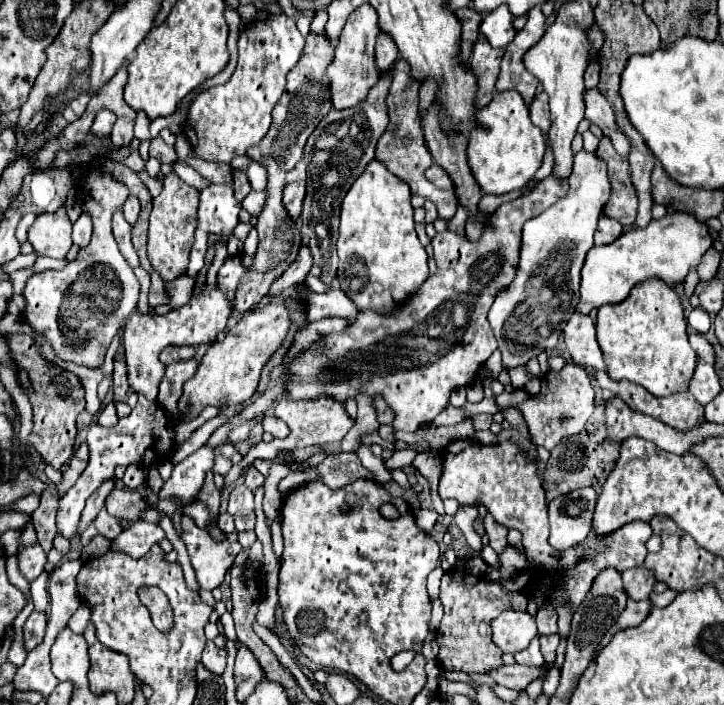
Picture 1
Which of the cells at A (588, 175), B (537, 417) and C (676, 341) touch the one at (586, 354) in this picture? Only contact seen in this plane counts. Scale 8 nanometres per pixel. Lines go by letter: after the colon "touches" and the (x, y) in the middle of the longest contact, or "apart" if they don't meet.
A: touches (565, 324)
B: touches (578, 364)
C: touches (599, 346)

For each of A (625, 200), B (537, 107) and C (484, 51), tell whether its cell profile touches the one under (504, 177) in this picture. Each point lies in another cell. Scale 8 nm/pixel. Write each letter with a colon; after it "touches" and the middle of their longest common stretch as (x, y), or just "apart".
A: apart
B: touches (532, 122)
C: touches (487, 104)

